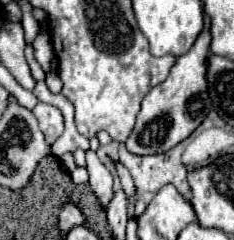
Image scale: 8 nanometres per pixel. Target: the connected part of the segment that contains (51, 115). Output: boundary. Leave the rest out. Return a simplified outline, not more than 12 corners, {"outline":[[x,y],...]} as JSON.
{"outline":[[37,103],[39,119],[47,143],[61,137],[63,115],[53,105]]}

